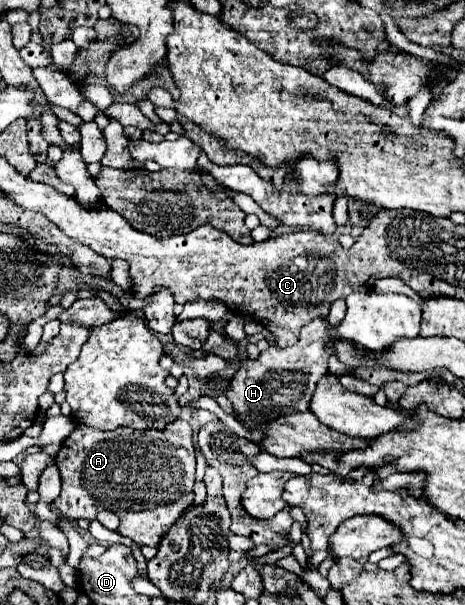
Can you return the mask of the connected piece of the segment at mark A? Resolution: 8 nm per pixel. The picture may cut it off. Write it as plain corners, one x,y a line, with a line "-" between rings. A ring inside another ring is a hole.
175,420
169,424
169,428
165,428
163,432
159,430
131,430
131,428
117,428
117,430
111,430
111,432
99,432
97,428
91,428
91,426
85,426
85,424
77,424
75,430
71,432
71,436
63,442
59,454
55,456
55,464
59,466
59,472
61,472
61,480
63,480
63,488
61,488
61,494
59,498
53,502
55,510
77,522
79,518
87,518
87,520
93,520
97,516
99,510
111,510
119,516
121,524
117,528
117,532
121,536
127,536
131,538
137,546
159,546
161,538
169,532
169,528
175,524
175,520
183,514
183,510
187,510
191,504
193,504
193,484
195,484
195,450
193,450
193,430
189,426
189,422
185,420

